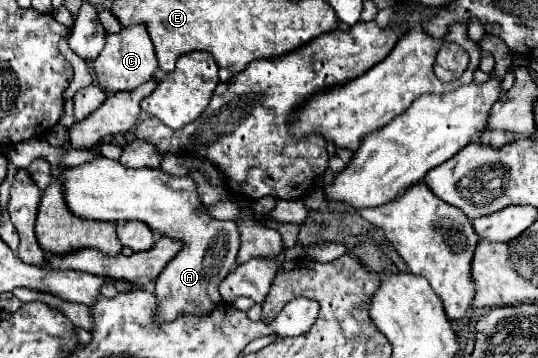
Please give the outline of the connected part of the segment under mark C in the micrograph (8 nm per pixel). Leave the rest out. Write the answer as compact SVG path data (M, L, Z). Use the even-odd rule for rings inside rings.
M142 24L122 28L118 34L106 34L106 44L100 56L92 62L94 76L98 86L104 92L128 92L138 88L140 84L152 80L158 72L158 62L154 56L154 46L150 42L150 36Z

